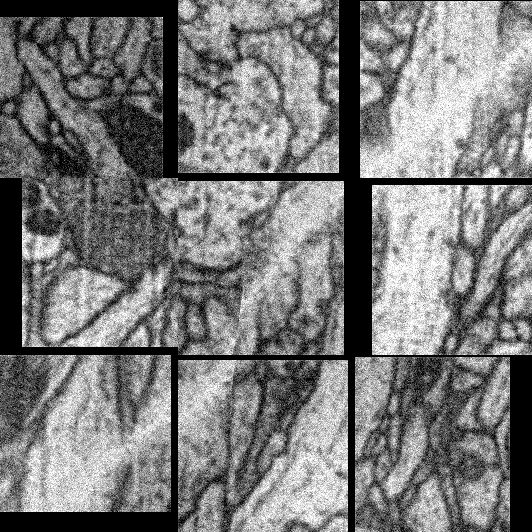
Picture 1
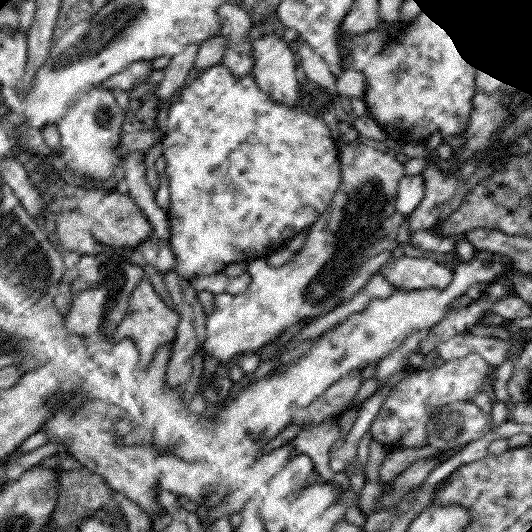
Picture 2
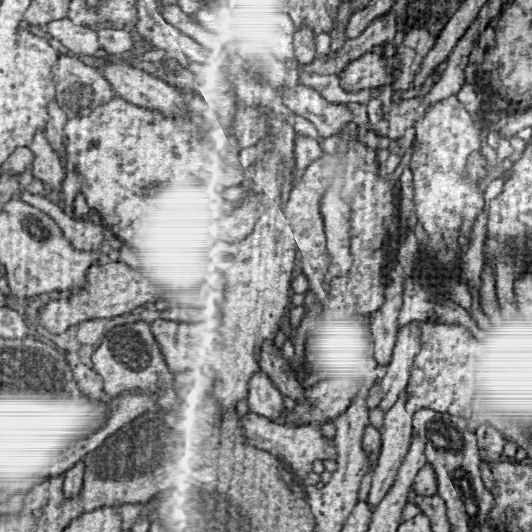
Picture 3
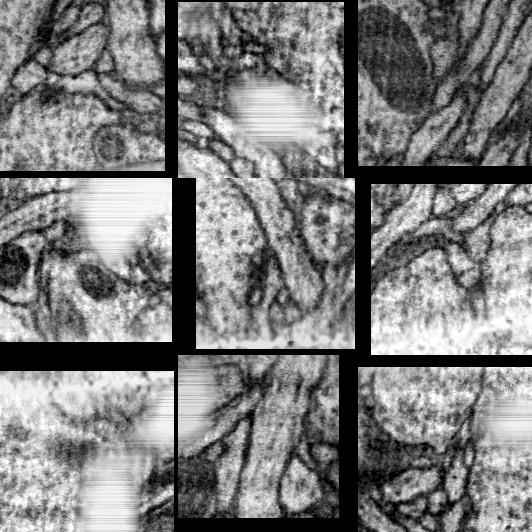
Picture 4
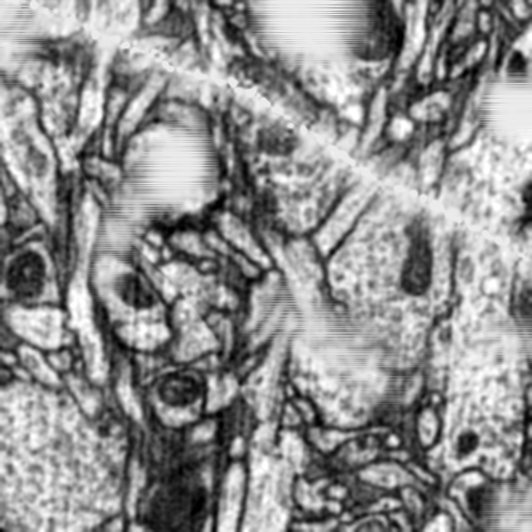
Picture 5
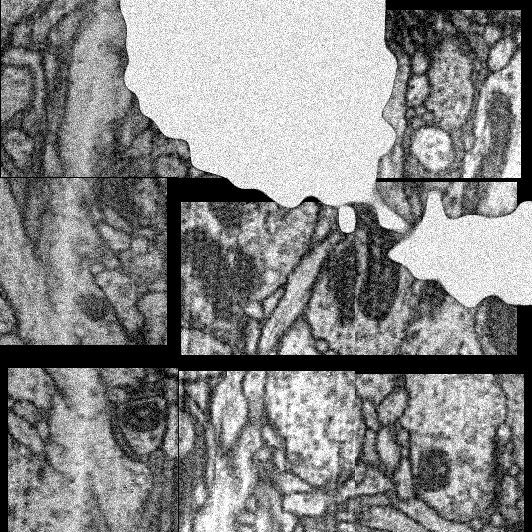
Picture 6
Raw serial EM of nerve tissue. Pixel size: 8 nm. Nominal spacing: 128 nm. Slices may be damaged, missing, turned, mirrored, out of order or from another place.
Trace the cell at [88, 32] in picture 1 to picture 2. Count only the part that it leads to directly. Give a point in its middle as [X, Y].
[211, 52]

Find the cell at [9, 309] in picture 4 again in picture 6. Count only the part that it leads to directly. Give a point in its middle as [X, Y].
[25, 381]

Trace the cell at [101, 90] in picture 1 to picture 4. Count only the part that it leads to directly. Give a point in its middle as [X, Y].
[215, 177]

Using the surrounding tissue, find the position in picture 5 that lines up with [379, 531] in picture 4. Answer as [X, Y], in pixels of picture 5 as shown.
[351, 460]

